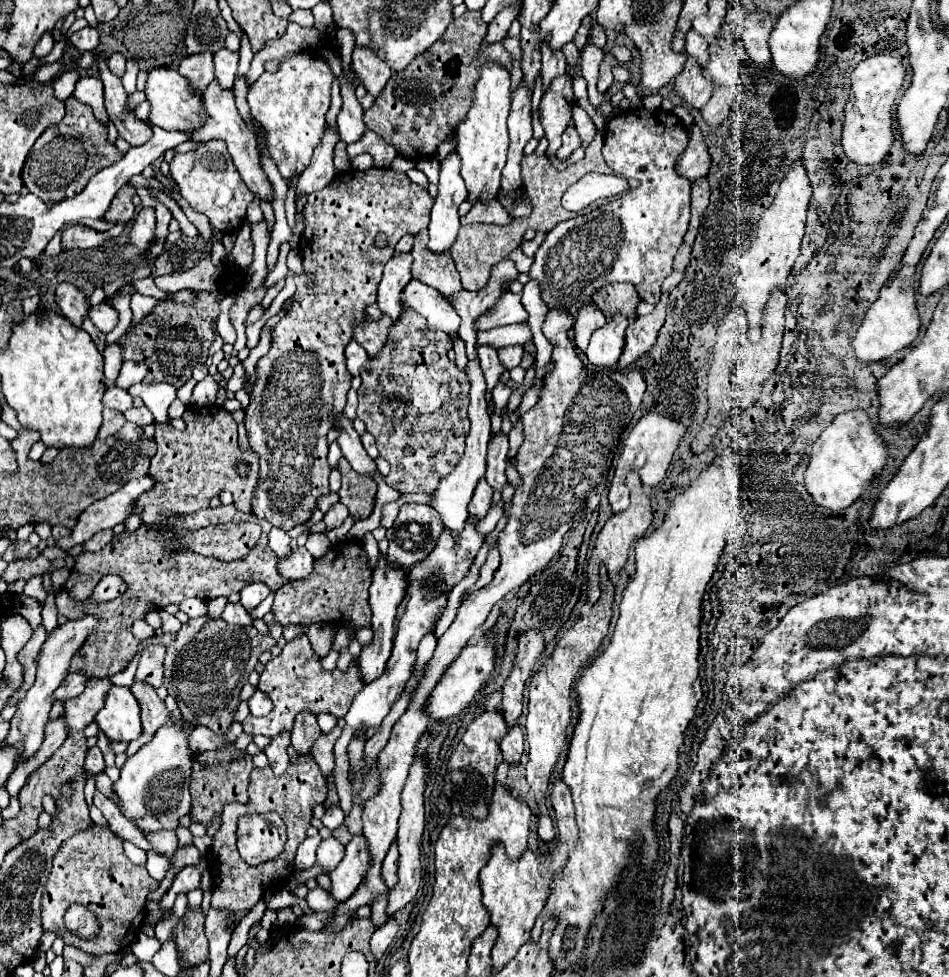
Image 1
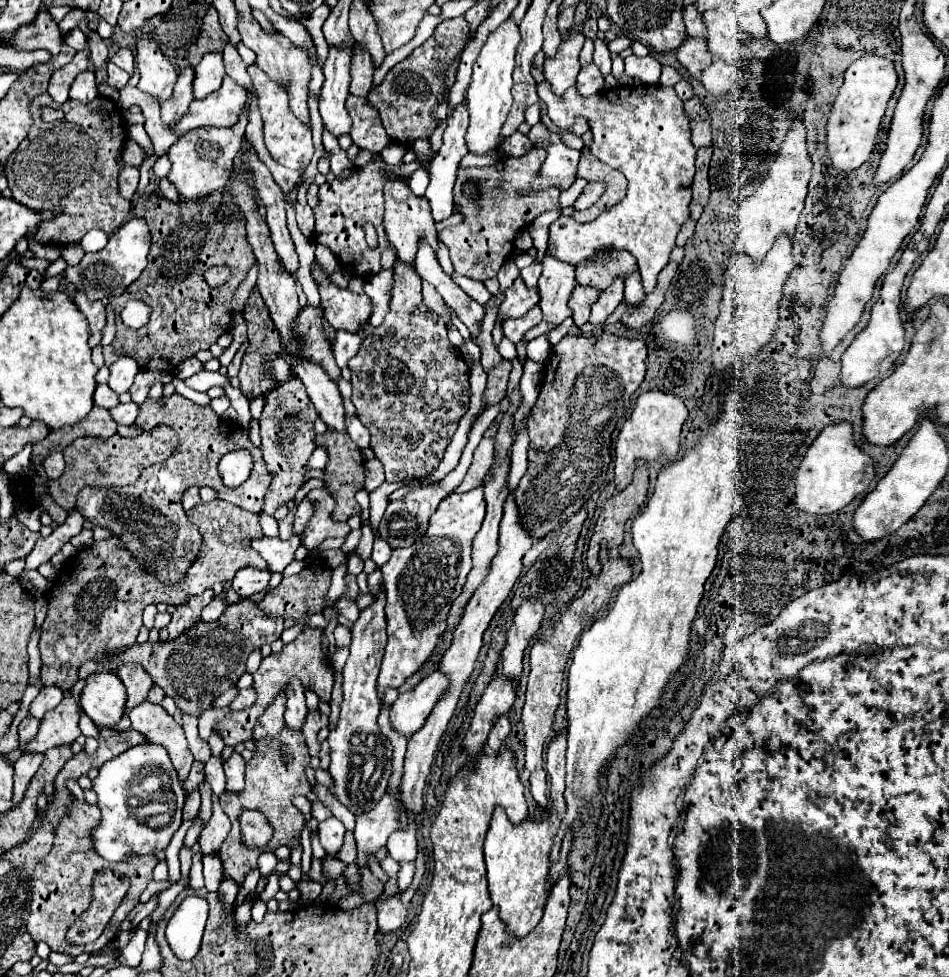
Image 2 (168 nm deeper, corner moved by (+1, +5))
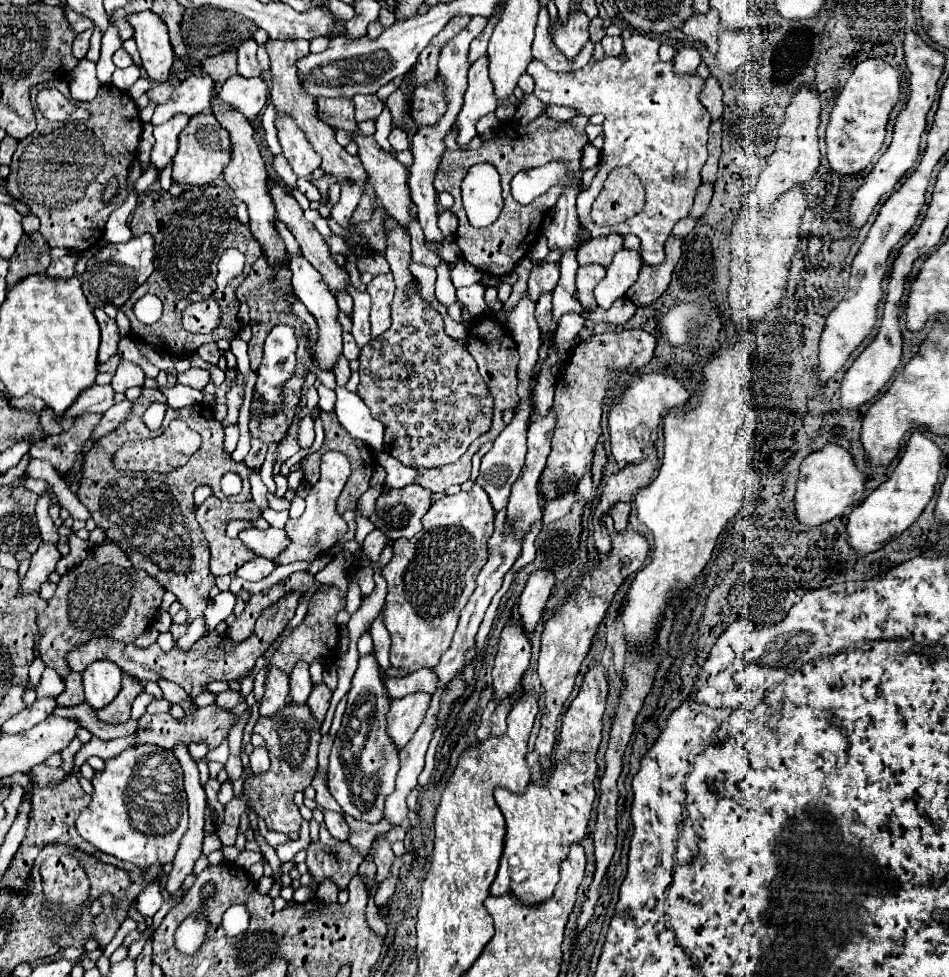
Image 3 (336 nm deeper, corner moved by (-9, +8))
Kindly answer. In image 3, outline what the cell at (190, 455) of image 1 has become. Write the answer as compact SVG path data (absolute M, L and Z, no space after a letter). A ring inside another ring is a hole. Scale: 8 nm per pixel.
M142 388L140 398L132 402L130 416L108 436L104 436L98 444L90 448L90 452L84 456L84 476L80 482L78 498L80 502L90 510L92 520L98 528L104 530L106 538L120 546L120 550L130 558L134 568L146 570L152 578L156 578L166 590L174 592L178 602L188 610L188 622L202 616L208 606L208 592L214 586L214 574L208 568L210 552L208 542L198 528L196 516L190 514L192 504L192 492L200 484L208 484L216 498L222 498L220 480L226 472L238 472L242 476L242 490L236 496L230 496L234 502L246 502L250 500L250 484L248 484L248 472L260 472L260 468L248 468L243 461L236 462L230 454L224 454L222 440L224 430L222 424L214 420L212 410L208 406L196 404L192 408L168 408L164 418L180 418L186 420L190 428L194 428L202 436L200 450L190 458L190 464L176 468L168 474L144 474L144 472L118 472L112 464L114 452L125 442L154 438L161 434L167 426L164 419L162 427L157 431L149 430L142 421L144 410L152 402L166 404L166 396L158 388ZM204 456L204 458L200 458ZM184 512L184 514L182 514Z

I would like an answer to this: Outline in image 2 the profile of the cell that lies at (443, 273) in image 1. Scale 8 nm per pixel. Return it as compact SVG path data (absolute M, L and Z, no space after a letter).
M392 181L392 183L388 183L388 187L386 187L384 199L386 199L384 229L386 229L388 239L390 239L390 243L394 245L396 253L398 253L398 259L400 259L402 263L414 265L416 251L418 251L418 243L420 243L422 239L426 239L430 247L438 249L438 231L436 231L434 219L432 219L432 215L430 215L430 207L428 207L426 197L416 197L402 181Z

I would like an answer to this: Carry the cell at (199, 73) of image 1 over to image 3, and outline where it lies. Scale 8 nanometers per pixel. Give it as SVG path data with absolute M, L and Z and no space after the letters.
M174 116L174 120L168 120L162 126L154 126L156 144L150 152L150 162L154 164L158 174L172 162L178 148L178 132L188 124L188 118L190 116Z

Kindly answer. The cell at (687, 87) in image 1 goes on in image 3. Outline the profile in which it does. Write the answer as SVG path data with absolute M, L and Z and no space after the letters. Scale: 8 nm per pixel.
M710 8L706 14L696 12L694 16L690 16L686 20L686 24L682 24L682 32L694 40L702 40L710 52L718 50L718 12L714 8Z

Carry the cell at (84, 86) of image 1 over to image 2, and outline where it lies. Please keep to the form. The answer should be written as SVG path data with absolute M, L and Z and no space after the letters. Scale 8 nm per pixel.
M82 71L70 87L70 99L78 99L82 103L90 103L98 97L98 87L94 81L94 71Z

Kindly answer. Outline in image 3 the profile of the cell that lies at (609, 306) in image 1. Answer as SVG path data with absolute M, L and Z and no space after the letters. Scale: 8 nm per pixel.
M608 234L608 236L598 236L598 238L590 238L586 242L580 244L578 248L578 264L610 264L614 252L618 252L618 248L622 248L624 238L618 234Z

